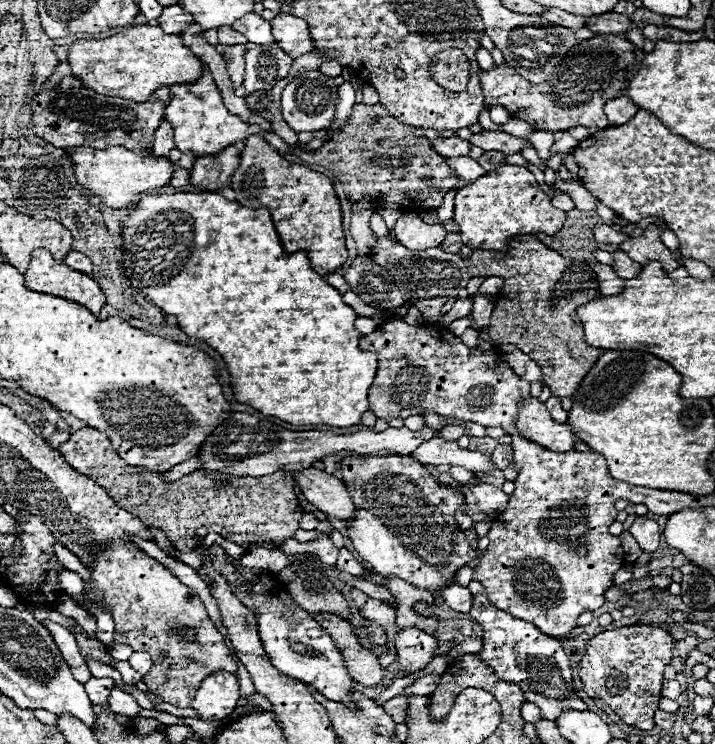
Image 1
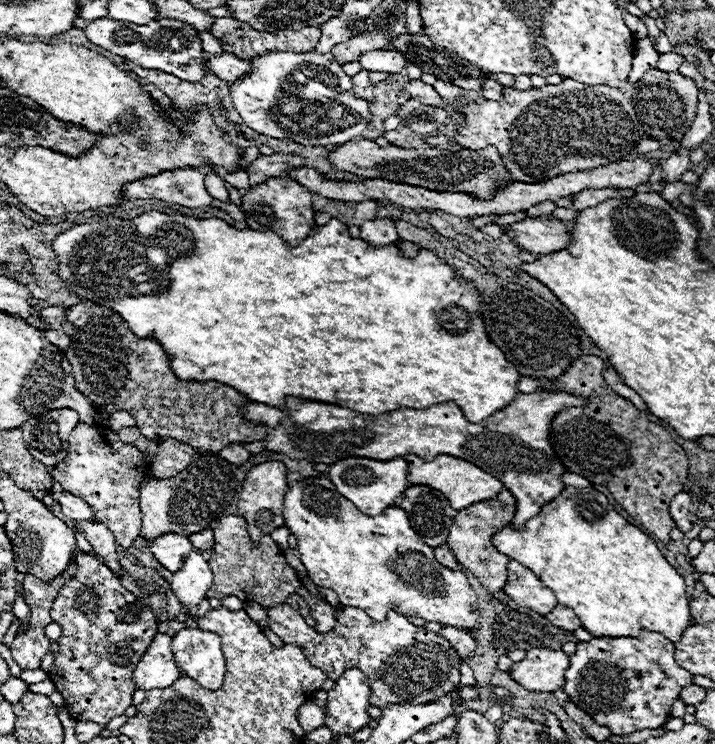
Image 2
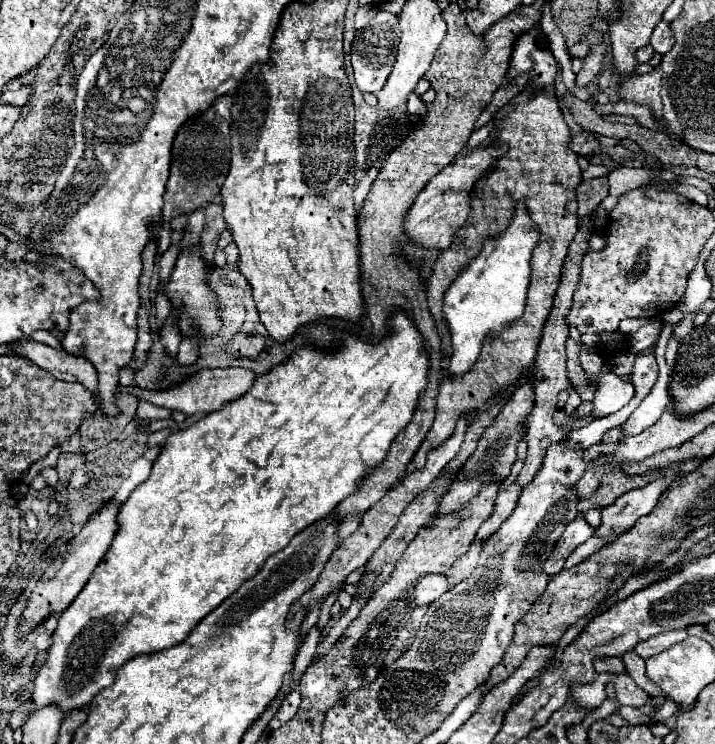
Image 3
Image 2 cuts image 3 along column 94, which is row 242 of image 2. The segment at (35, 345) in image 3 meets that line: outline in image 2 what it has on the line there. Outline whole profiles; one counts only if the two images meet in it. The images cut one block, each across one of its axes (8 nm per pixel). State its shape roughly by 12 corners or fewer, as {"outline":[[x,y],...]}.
{"outline":[[390,218],[366,220],[360,238],[374,246],[398,240]]}

